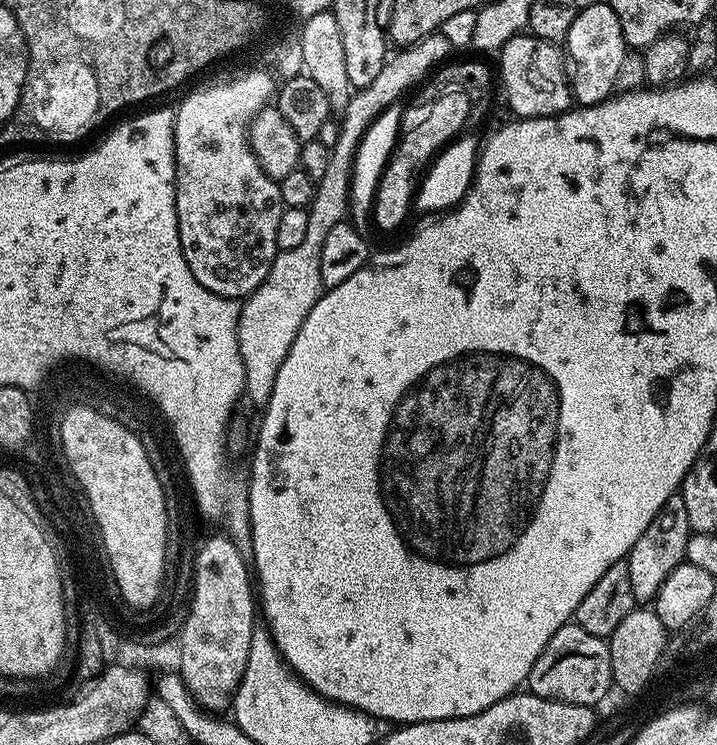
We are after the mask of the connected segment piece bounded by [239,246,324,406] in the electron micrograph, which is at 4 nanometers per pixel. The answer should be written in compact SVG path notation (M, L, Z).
M321 248L281 249L272 260L266 278L241 305L239 352L243 358L244 392L259 406L267 405L278 370L305 318L323 293L320 270Z

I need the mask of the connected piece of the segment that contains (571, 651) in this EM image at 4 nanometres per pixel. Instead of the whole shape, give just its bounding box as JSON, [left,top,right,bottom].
[526,622,613,706]

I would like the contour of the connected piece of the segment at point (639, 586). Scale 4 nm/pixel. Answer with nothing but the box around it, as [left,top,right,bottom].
[627,492,691,606]

